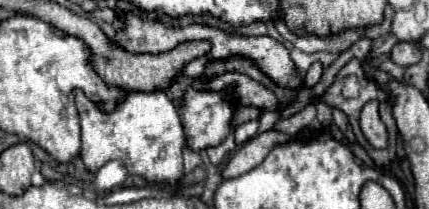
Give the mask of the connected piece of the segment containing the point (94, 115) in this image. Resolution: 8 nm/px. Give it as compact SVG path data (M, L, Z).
M75 92L75 100L81 116L81 160L91 172L111 160L121 160L129 172L143 176L147 182L179 182L183 176L185 134L179 114L165 92L129 92L111 114L101 112L83 92Z

